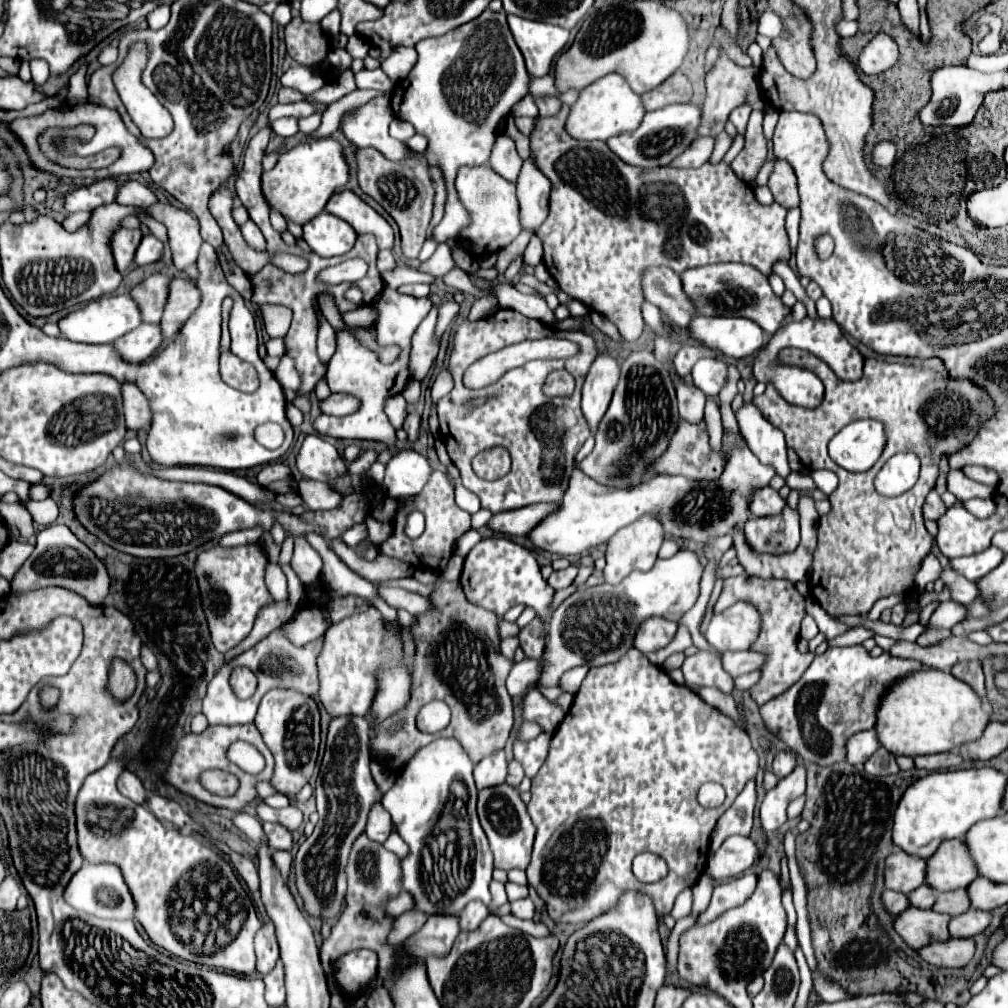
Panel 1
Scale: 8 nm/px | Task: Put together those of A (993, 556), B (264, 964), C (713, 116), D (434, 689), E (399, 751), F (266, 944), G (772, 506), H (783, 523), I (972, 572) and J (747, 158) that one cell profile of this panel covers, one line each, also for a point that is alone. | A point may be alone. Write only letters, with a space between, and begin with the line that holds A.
A I
B F
C
D E
G
H
J

